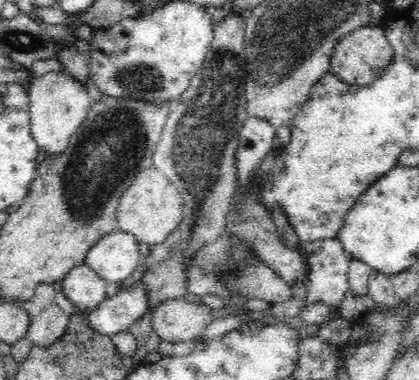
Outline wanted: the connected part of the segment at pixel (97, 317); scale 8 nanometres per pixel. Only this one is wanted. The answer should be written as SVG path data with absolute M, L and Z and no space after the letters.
M140 284L120 290L116 296L104 299L91 311L84 313L91 328L98 334L112 336L128 331L147 312L148 295Z

